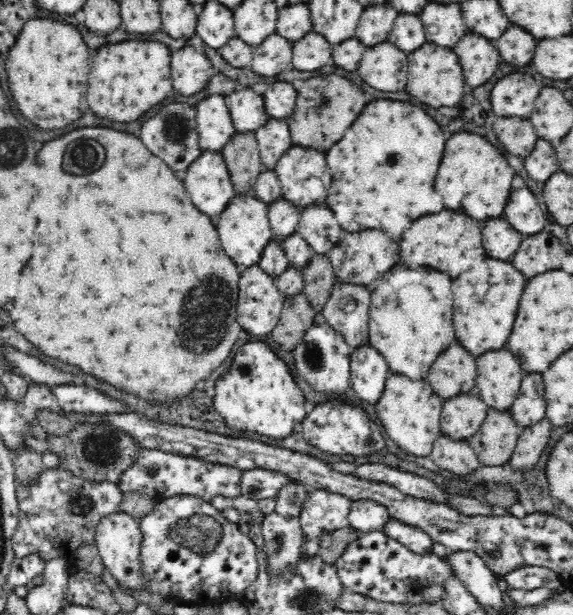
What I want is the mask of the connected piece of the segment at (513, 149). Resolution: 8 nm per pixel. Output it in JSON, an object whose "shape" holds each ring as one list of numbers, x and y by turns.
{"shape":[[520,117,497,118,498,120,494,122,494,134,500,140,502,148,512,156,519,156,523,159,530,156,539,138,529,119]]}

